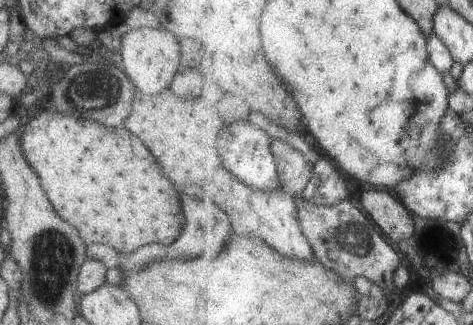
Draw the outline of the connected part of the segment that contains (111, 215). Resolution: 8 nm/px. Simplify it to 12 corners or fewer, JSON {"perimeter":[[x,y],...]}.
{"perimeter":[[41,104],[20,147],[87,245],[171,244],[173,184],[127,130]]}

